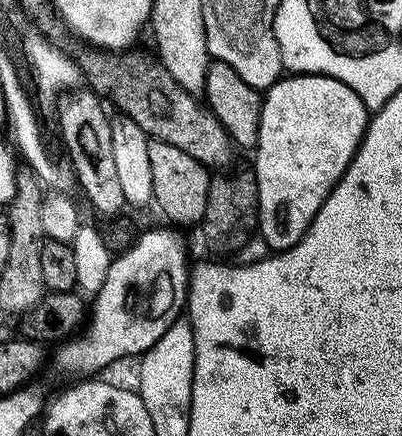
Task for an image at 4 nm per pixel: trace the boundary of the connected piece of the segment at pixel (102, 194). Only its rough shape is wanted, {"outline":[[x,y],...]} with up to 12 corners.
{"outline":[[88,87],[55,104],[65,147],[103,215],[125,205],[110,116]]}

